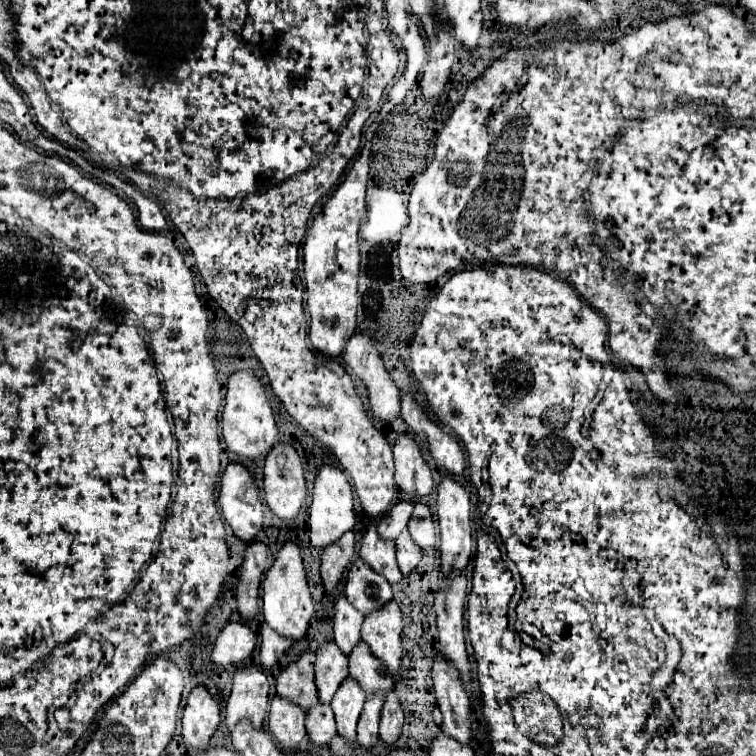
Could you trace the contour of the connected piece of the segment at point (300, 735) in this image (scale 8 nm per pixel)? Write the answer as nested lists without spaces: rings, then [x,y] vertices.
[[[274,697],[268,715],[268,729],[276,743],[280,743],[284,749],[296,751],[306,739],[304,715],[306,713],[302,709],[294,707],[292,703],[286,703],[286,699]]]

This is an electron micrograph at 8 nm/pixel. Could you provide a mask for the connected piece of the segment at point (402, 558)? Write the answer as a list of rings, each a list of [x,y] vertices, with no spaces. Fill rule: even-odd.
[[[402,531],[402,535],[396,539],[396,559],[404,577],[408,577],[416,569],[420,557],[422,557],[420,547],[410,539],[408,531]]]

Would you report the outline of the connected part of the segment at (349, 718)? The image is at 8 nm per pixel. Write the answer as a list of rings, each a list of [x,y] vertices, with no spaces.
[[[350,677],[346,679],[346,683],[342,683],[342,687],[332,699],[332,711],[336,717],[338,733],[346,741],[356,741],[356,725],[362,715],[364,701],[366,697],[362,695],[362,689]]]

